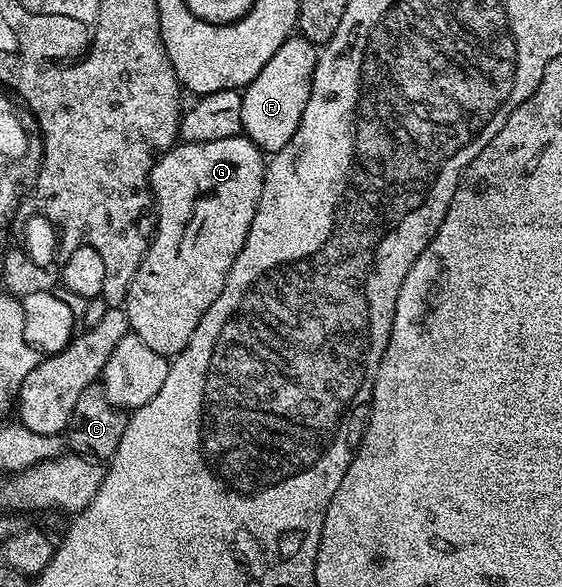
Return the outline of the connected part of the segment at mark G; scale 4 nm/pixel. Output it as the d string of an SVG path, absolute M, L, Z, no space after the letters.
M243 134L231 136L230 138L218 138L218 142L198 142L197 144L180 142L156 159L156 165L154 165L152 172L148 176L154 201L155 216L152 243L149 244L142 262L130 282L128 293L122 305L122 311L128 319L131 335L142 338L142 342L146 342L146 346L150 346L150 350L158 350L158 354L175 358L190 342L190 334L194 334L194 330L198 330L198 322L202 322L202 314L206 314L206 310L210 310L210 302L214 302L214 298L218 298L218 294L222 294L222 286L234 266L236 255L242 250L242 246L246 242L250 222L254 222L254 214L258 210L258 202L262 198L265 167L265 153L261 152L260 147L253 140L248 139Z

